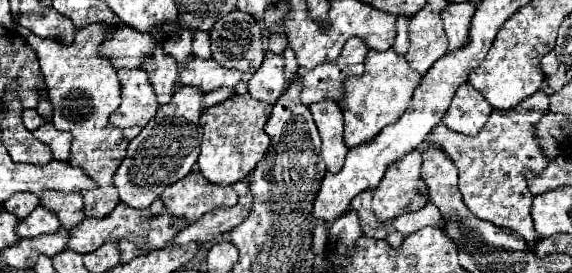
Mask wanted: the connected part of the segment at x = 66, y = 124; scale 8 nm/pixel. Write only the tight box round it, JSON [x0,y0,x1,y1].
[16,23,128,219]

